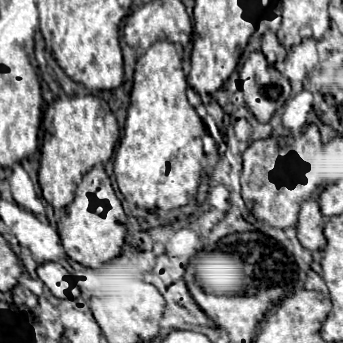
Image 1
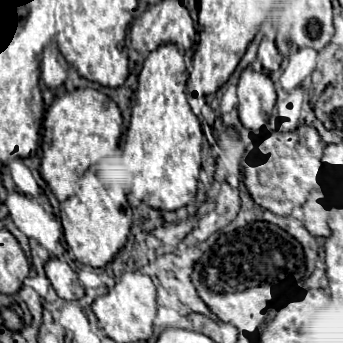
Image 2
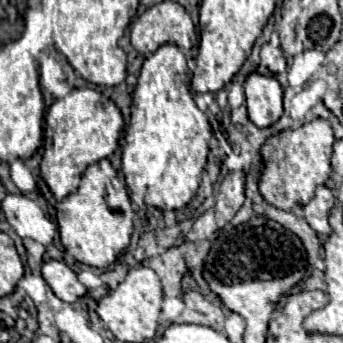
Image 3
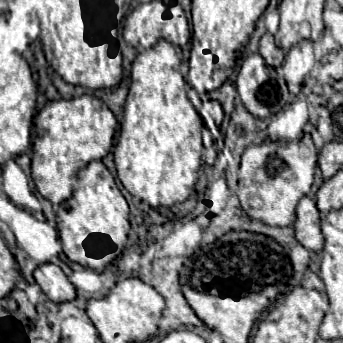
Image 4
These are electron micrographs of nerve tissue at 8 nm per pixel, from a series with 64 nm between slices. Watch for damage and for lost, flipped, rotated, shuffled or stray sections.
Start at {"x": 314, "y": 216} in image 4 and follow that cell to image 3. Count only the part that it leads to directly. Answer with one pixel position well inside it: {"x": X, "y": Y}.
{"x": 316, "y": 212}

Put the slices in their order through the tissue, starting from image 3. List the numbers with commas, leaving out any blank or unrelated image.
3, 2, 1, 4

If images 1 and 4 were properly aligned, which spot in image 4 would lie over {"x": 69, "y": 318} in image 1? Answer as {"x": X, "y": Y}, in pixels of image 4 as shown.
{"x": 67, "y": 323}

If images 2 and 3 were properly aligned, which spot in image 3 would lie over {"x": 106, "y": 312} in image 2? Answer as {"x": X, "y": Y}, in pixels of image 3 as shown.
{"x": 108, "y": 313}

